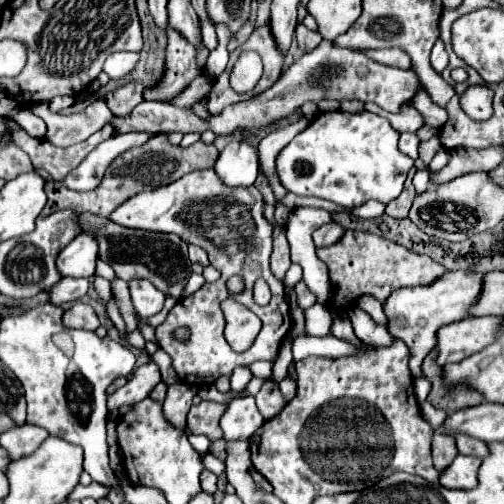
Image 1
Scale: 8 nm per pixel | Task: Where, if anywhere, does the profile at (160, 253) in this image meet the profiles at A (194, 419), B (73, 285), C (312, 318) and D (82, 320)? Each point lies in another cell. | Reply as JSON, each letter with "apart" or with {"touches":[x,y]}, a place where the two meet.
{"A":"apart","B":"apart","C":"apart","D":"apart"}

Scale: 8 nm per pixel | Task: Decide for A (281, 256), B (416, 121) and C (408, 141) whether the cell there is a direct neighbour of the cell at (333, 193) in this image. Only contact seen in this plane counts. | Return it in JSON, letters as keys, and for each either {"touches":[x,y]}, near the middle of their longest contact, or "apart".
{"A":"apart","B":{"touches":[391,125]},"C":{"touches":[401,151]}}

